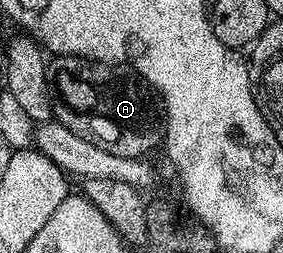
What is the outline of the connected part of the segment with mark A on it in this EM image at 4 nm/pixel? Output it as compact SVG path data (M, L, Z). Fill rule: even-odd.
M60 56L55 59L56 67L50 70L52 87L52 108L55 121L70 128L78 136L98 144L106 152L123 158L143 159L156 145L161 145L166 134L166 115L162 103L155 93L146 85L143 78L135 72L128 72L123 78L117 67L100 60Z

